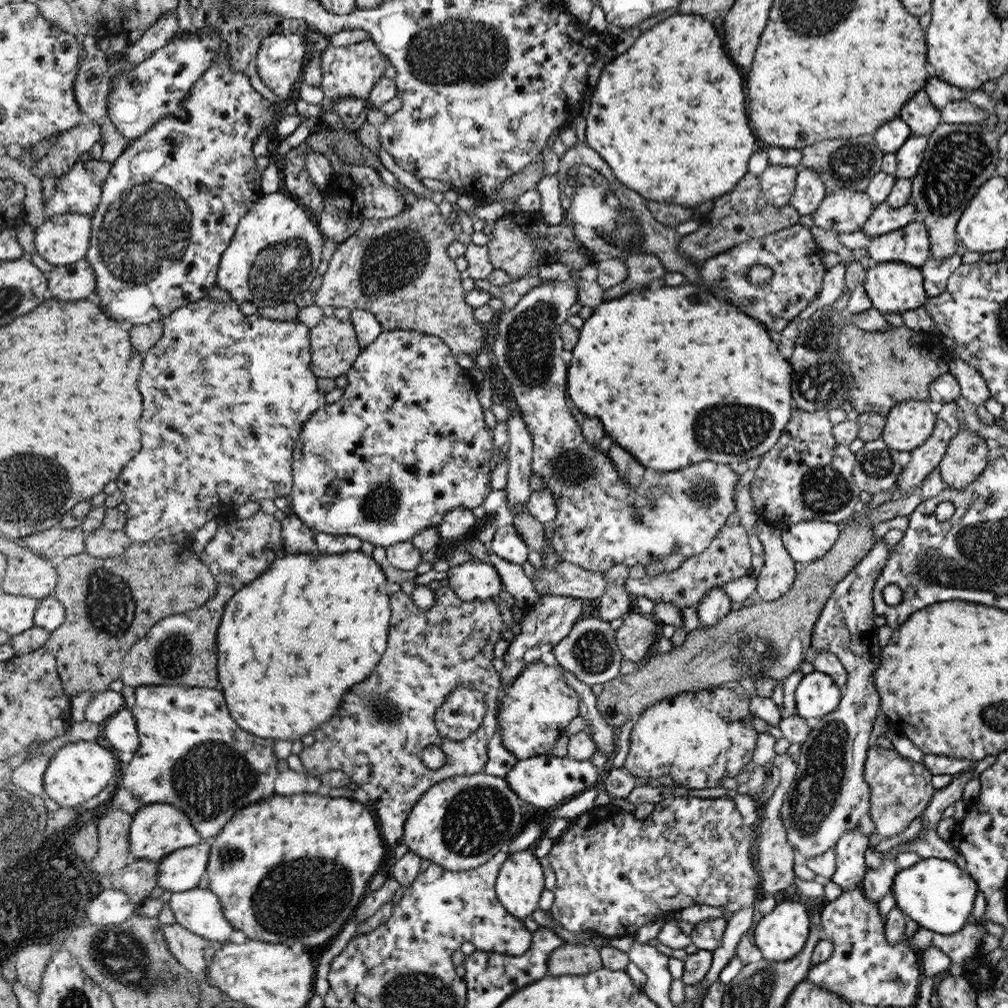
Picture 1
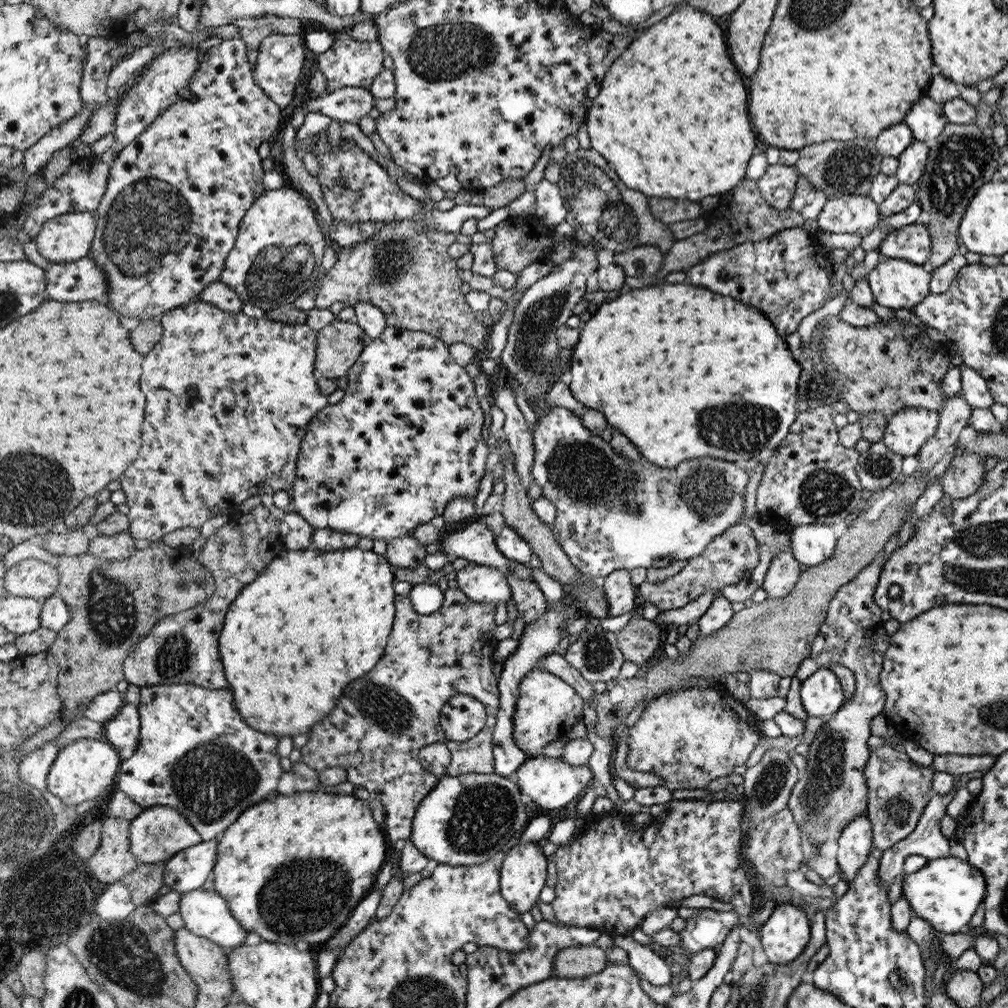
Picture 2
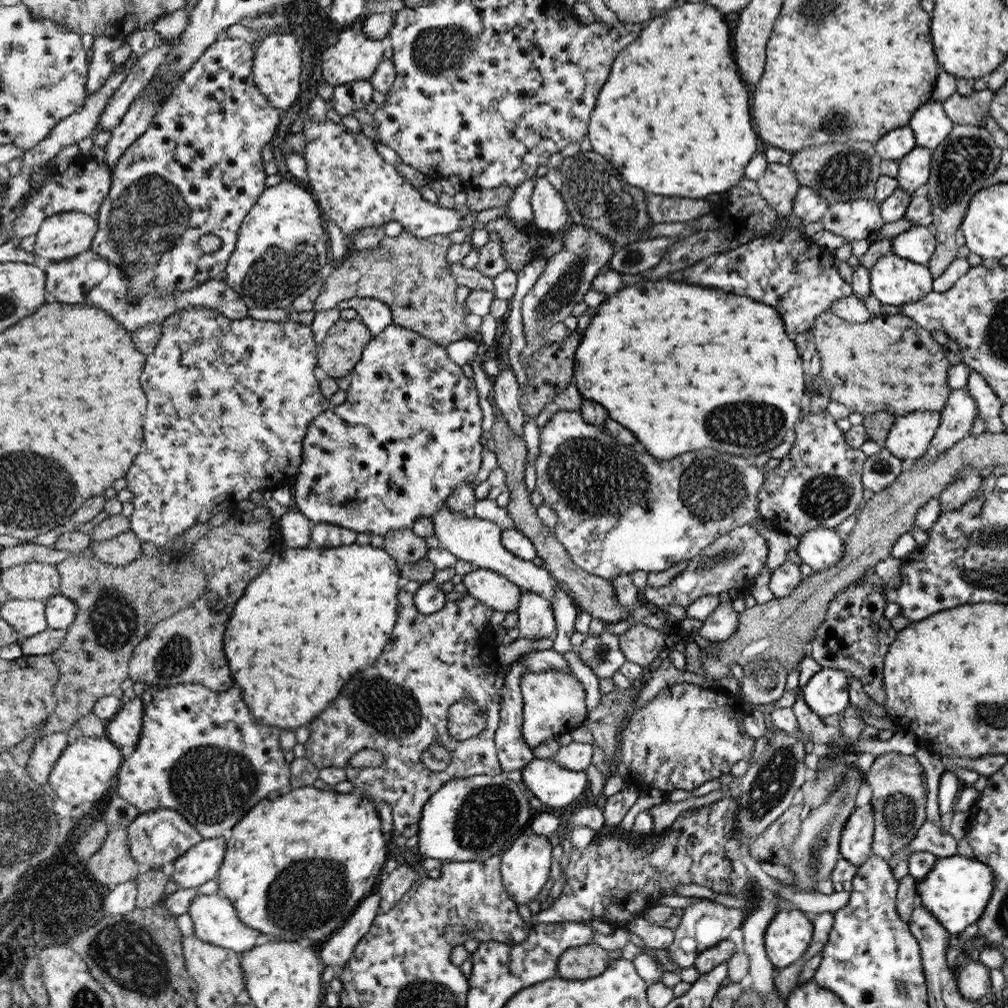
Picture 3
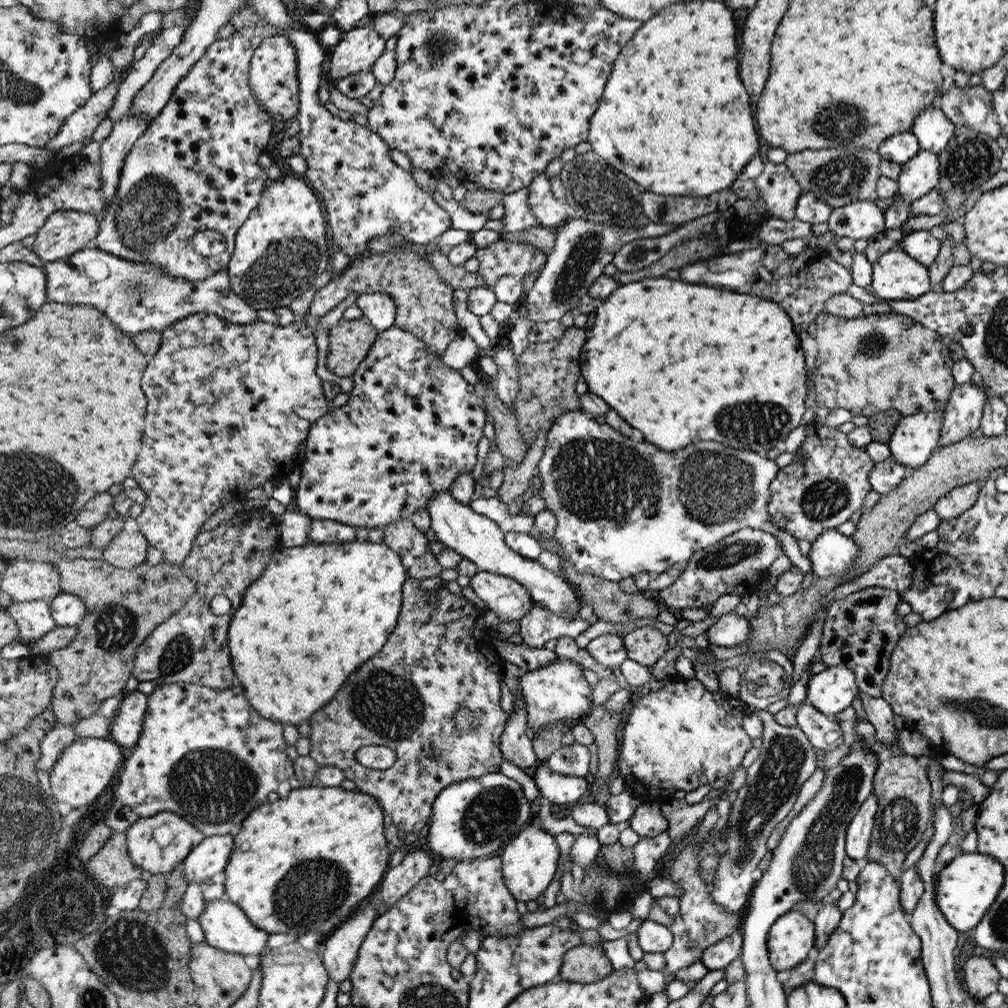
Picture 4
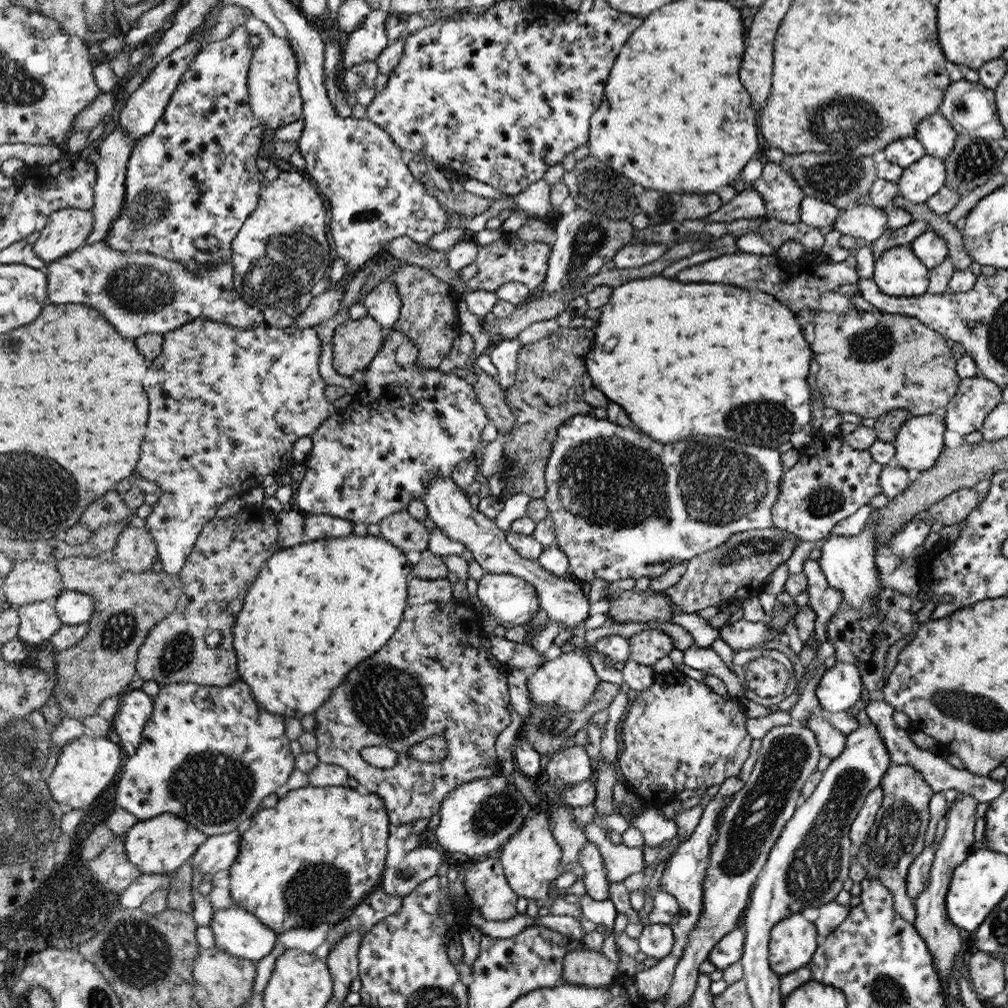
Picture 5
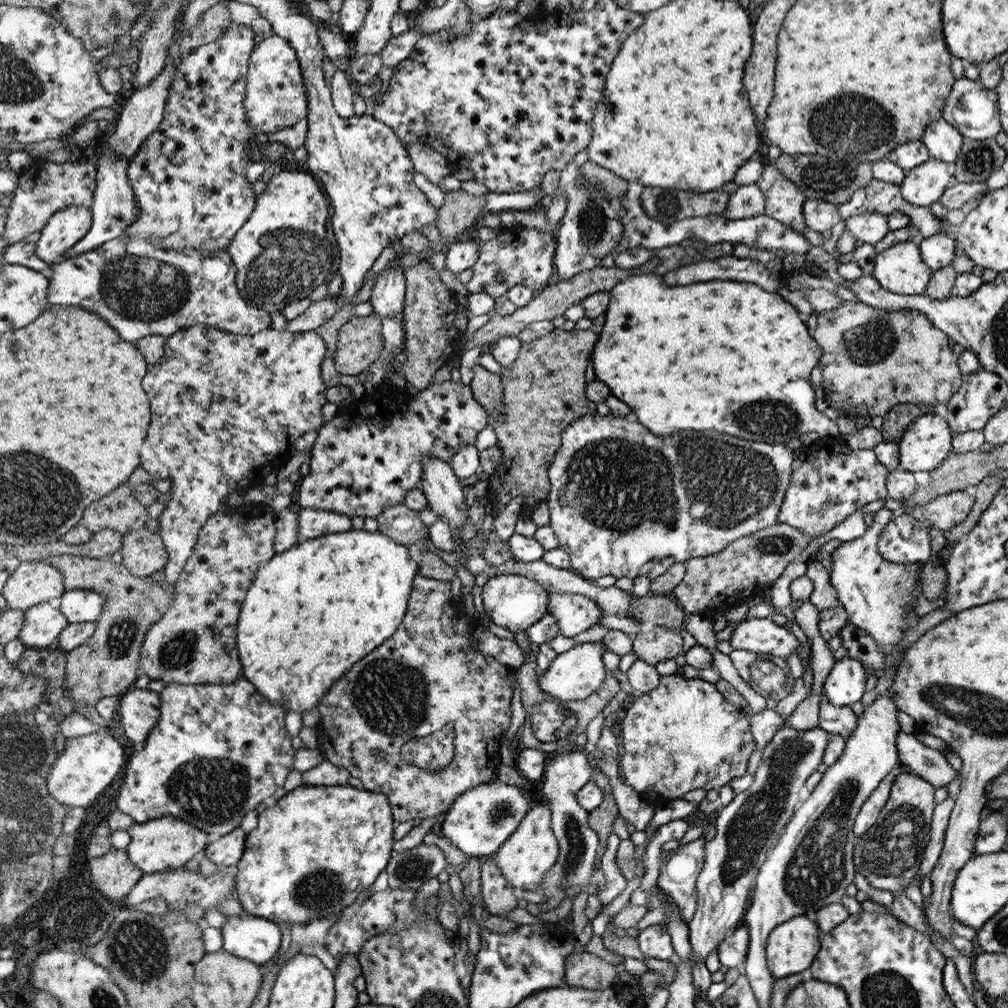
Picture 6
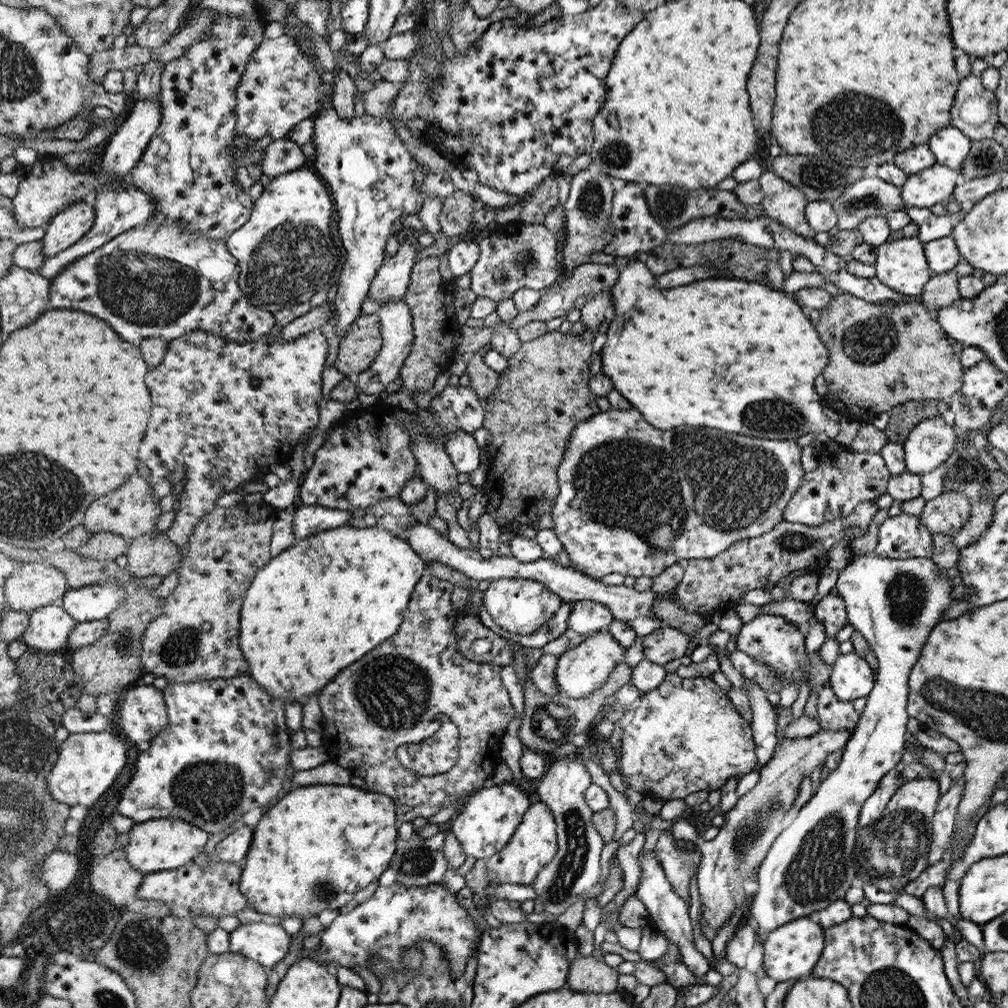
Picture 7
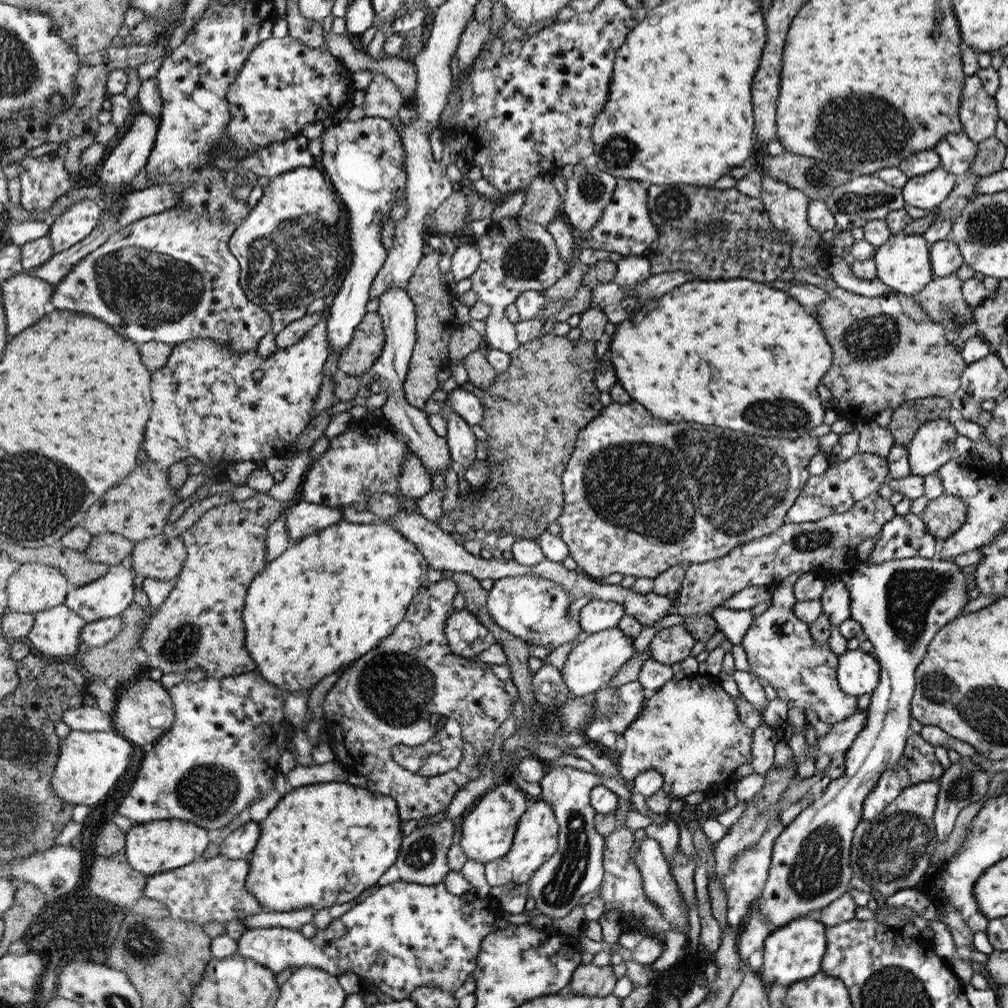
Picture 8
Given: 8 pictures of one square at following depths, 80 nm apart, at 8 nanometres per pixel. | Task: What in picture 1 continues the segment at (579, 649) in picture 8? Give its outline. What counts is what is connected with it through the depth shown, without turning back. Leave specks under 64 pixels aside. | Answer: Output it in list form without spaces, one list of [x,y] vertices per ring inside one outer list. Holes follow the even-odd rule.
[[[541,660],[526,668],[513,685],[505,689],[506,697],[497,702],[497,723],[502,746],[517,760],[546,755],[558,738],[565,737],[570,720],[580,714],[580,695],[555,666],[546,666]]]

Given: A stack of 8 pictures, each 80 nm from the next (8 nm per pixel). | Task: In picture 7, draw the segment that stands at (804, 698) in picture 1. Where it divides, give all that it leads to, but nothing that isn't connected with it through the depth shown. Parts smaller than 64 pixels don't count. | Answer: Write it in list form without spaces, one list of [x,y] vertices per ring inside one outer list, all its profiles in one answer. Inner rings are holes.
[[[853,651],[846,655],[839,655],[834,661],[833,668],[830,683],[842,702],[868,696],[876,684],[877,674],[873,674],[866,658]]]

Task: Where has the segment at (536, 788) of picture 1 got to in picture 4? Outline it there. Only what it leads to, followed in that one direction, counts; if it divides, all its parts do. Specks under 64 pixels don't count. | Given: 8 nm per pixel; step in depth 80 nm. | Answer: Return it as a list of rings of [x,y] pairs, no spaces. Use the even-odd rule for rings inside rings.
[[[540,763],[529,771],[541,796],[554,804],[578,802],[588,790],[585,777],[563,775],[554,772],[547,763]]]

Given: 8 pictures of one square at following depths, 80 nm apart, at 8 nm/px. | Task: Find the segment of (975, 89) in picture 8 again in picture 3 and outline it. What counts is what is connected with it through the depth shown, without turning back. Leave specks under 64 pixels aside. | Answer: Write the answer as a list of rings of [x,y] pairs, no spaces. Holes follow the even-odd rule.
[[[955,92],[950,98],[941,102],[941,105],[954,125],[984,127],[985,110],[982,106],[986,102],[988,100],[982,102],[982,98],[976,97],[974,92],[971,96],[962,96],[960,93]]]

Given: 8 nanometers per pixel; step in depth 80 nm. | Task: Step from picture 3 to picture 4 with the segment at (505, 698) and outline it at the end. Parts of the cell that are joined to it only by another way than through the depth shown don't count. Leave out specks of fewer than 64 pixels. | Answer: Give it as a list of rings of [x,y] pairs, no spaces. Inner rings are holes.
[[[520,699],[513,700],[514,708],[501,734],[499,750],[503,758],[525,771],[538,765],[539,758],[533,749],[533,740],[528,733],[527,710]]]

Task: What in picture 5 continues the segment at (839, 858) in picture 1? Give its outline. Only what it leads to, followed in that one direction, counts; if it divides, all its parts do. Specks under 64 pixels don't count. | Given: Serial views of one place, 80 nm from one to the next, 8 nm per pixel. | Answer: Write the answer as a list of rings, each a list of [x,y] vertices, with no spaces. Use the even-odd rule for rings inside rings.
[[[881,785],[865,798],[865,802],[861,806],[861,812],[857,814],[857,818],[852,824],[851,854],[854,854],[858,846],[862,846],[863,842],[866,840],[869,830],[873,828],[878,809],[881,808],[881,802],[883,800],[884,790],[882,790]]]

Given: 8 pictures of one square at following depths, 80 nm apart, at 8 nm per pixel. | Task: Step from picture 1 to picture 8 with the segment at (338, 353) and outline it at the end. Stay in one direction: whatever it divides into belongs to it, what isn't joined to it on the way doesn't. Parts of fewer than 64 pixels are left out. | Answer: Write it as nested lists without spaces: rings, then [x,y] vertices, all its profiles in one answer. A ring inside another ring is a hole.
[[[367,312],[354,331],[353,340],[339,356],[340,375],[358,375],[372,368],[385,346],[385,331],[381,316]]]

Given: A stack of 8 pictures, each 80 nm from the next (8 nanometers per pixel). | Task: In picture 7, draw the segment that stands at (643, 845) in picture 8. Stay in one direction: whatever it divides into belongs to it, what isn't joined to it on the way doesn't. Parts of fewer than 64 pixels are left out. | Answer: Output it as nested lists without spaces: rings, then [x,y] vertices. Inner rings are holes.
[[[655,849],[648,851],[642,861],[639,862],[642,870],[642,877],[635,896],[644,904],[644,907],[651,915],[651,922],[672,941],[682,956],[682,962],[689,968],[696,978],[704,978],[711,969],[708,960],[696,948],[694,943],[694,930],[692,920],[689,918],[689,907],[684,900],[676,893],[670,881],[666,879],[664,866],[660,865]]]

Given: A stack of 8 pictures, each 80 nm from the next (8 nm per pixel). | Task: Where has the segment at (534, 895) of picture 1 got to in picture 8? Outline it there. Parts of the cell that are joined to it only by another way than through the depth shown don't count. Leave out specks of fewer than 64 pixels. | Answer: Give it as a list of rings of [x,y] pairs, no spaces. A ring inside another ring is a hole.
[[[536,800],[534,806],[521,817],[517,826],[513,846],[504,857],[496,858],[485,865],[487,884],[490,887],[509,885],[524,885],[530,881],[534,872],[541,869],[545,862],[560,848],[560,824],[556,819],[553,806],[544,800]]]

